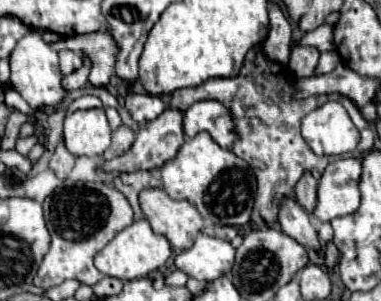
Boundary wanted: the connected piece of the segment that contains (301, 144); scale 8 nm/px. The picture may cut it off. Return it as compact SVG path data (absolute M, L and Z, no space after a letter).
M255 45L249 49L245 63L239 71L237 77L213 77L207 79L205 83L189 89L177 89L171 93L171 107L173 109L189 109L193 103L203 101L203 99L217 99L221 101L231 113L233 121L239 133L237 143L233 145L233 153L241 159L245 159L251 167L253 173L257 175L257 199L255 207L261 213L261 217L267 223L277 221L277 211L281 205L281 199L285 195L293 195L295 183L305 171L311 171L315 179L319 179L331 161L331 157L317 157L305 139L301 137L299 125L301 119L321 107L327 101L339 101L351 115L361 115L359 107L351 103L351 99L331 93L331 95L311 95L305 99L297 99L297 89L295 89L297 77L295 73L277 61L271 61L263 53L263 45Z

